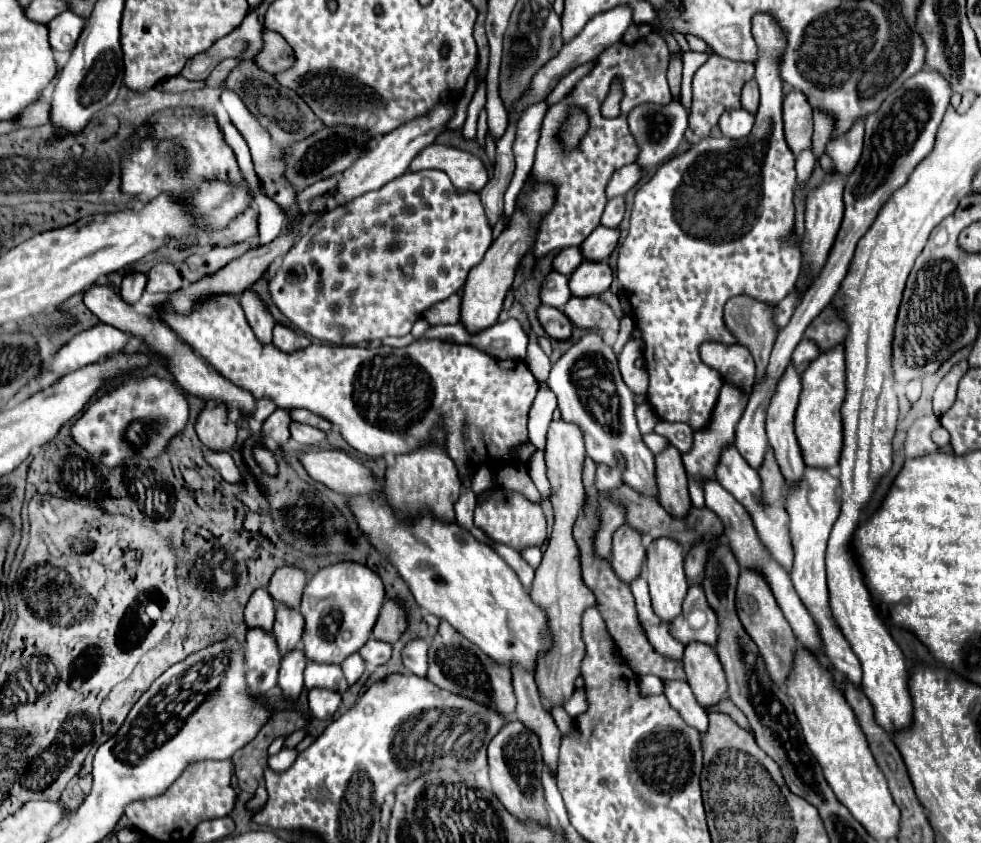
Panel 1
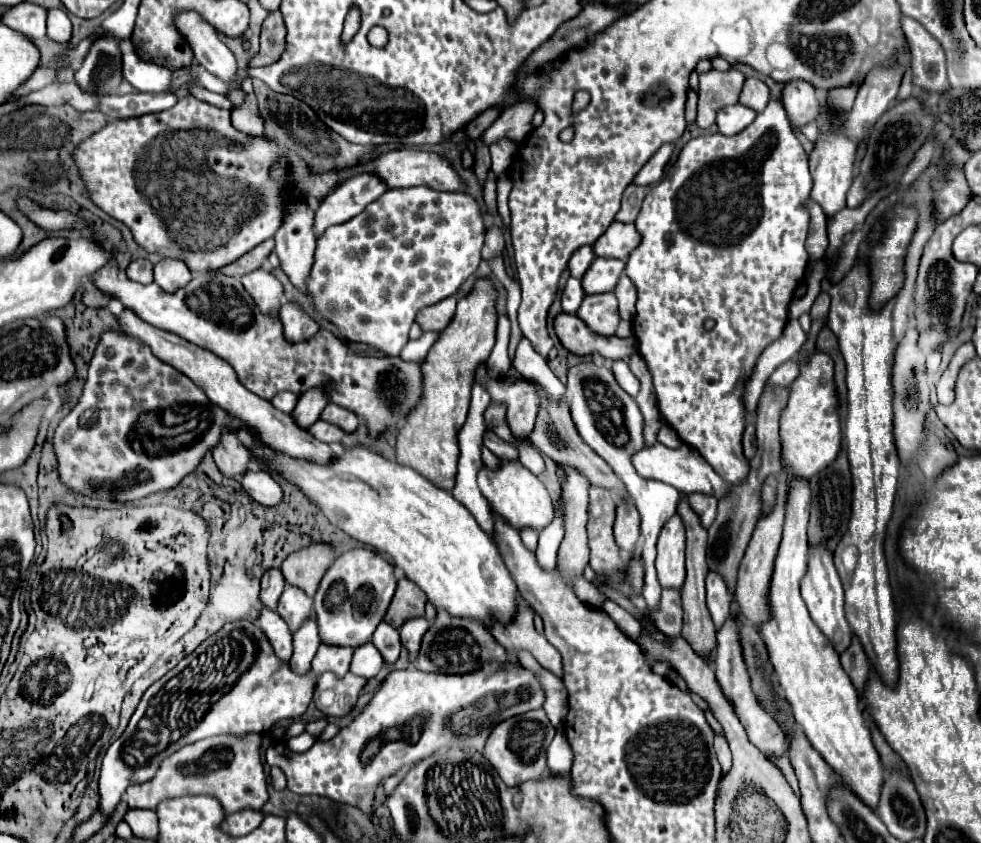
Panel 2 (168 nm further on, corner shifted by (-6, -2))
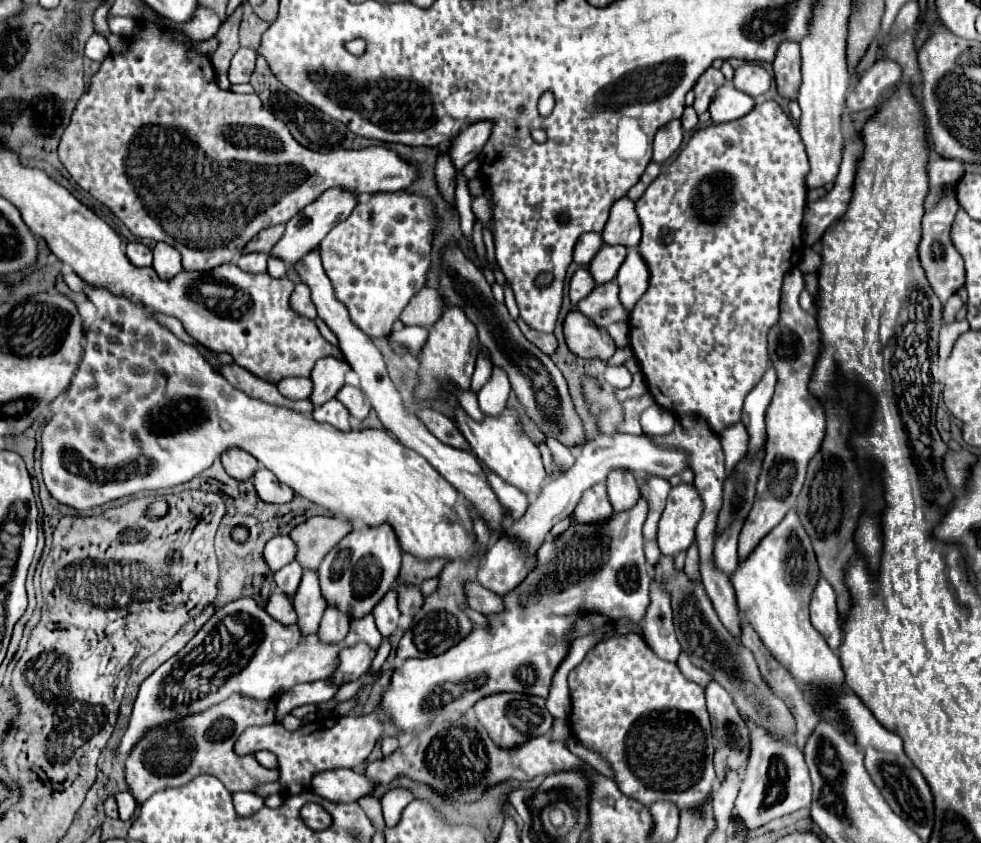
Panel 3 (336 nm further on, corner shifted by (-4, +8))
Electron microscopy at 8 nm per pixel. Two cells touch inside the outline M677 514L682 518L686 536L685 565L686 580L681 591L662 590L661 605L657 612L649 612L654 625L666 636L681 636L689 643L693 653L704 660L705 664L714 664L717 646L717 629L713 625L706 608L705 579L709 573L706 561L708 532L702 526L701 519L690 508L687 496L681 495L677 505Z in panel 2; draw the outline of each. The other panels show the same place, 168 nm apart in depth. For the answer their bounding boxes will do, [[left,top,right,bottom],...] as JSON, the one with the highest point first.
[[677,495,717,664],[649,590,683,636]]

